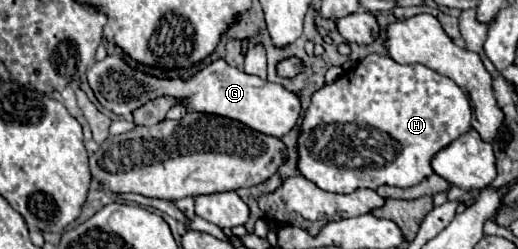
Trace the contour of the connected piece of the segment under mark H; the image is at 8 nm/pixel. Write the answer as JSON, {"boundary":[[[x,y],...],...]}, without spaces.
{"boundary":[[[371,53],[349,71],[349,77],[341,75],[333,85],[313,93],[301,129],[299,173],[323,191],[353,193],[361,187],[377,189],[381,185],[407,189],[433,175],[431,159],[471,129],[471,103],[449,77],[425,65],[399,65],[387,55]]]}

